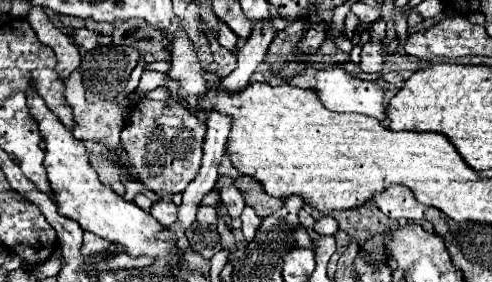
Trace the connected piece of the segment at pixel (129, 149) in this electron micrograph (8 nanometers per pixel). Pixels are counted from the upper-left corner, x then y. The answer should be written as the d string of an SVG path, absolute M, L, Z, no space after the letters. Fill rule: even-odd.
M166 98L162 102L144 100L136 104L132 108L130 122L120 134L120 142L130 158L134 176L148 190L166 198L184 192L190 180L194 180L194 176L198 174L204 136L206 124L190 114L180 102L174 102L174 98Z

